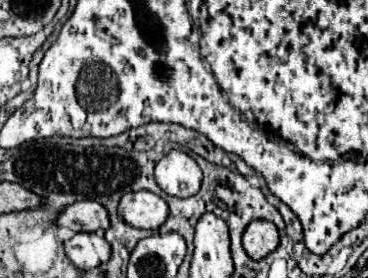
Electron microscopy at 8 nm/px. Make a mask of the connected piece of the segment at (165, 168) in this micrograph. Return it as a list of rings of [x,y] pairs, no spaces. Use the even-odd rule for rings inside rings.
[[[171,150],[155,166],[155,180],[163,192],[179,198],[187,198],[201,188],[201,170],[197,162],[181,150]]]

